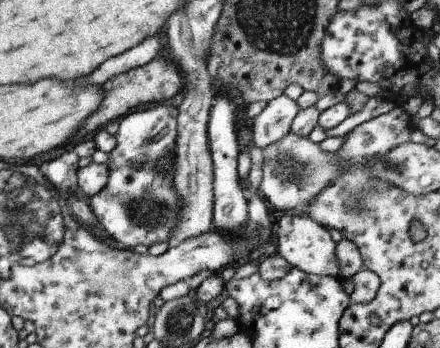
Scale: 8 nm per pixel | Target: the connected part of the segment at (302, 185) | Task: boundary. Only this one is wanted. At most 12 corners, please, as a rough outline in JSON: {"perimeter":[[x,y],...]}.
{"perimeter":[[293,131],[261,150],[259,192],[305,211],[346,173],[337,153]]}

